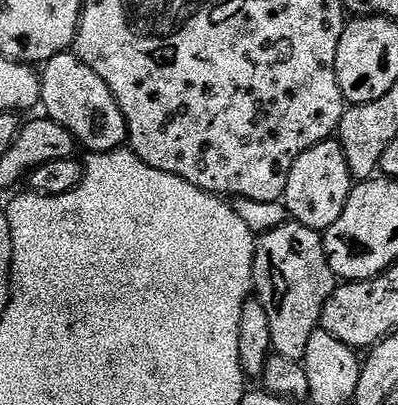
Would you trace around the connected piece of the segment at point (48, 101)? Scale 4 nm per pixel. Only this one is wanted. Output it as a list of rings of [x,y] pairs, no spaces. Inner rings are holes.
[[[66,51],[50,57],[43,65],[42,71],[44,73],[40,76],[40,100],[44,103],[45,110],[48,111],[45,112],[47,119],[61,124],[76,139],[77,145],[81,149],[88,148],[89,153],[112,152],[116,148],[125,147],[128,139],[126,118],[122,114],[110,86],[106,86],[106,82],[102,82],[102,78],[98,78],[98,74],[94,74],[94,70],[90,70],[90,66],[83,64],[71,51]]]

